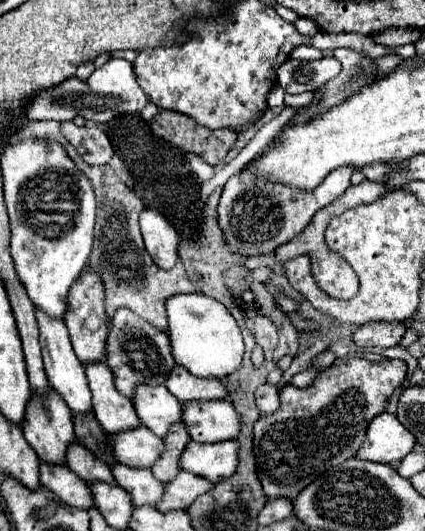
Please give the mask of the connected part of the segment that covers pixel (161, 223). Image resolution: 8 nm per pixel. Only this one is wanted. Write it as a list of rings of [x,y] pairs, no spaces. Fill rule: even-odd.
[[[145,209],[139,217],[145,249],[161,269],[171,269],[179,259],[181,235],[157,209]]]

